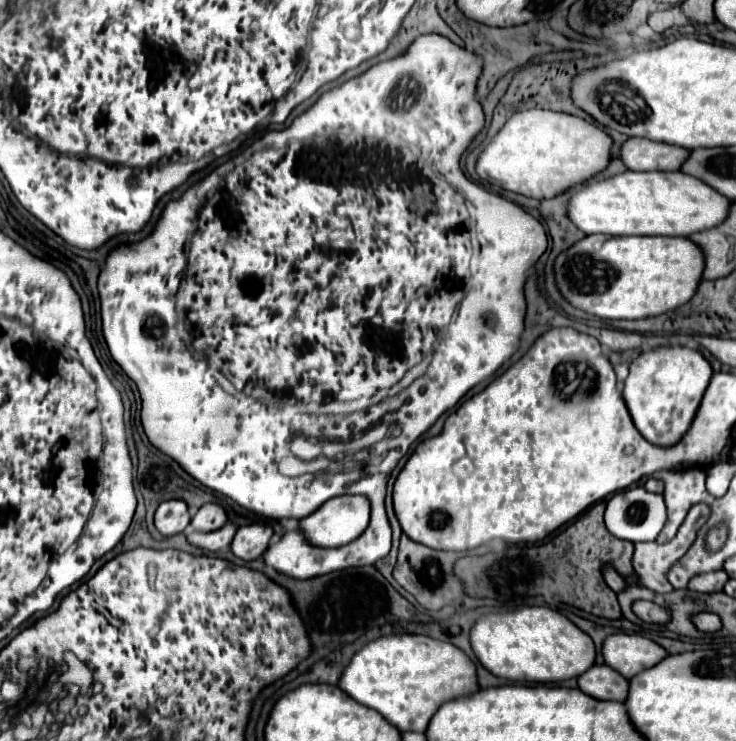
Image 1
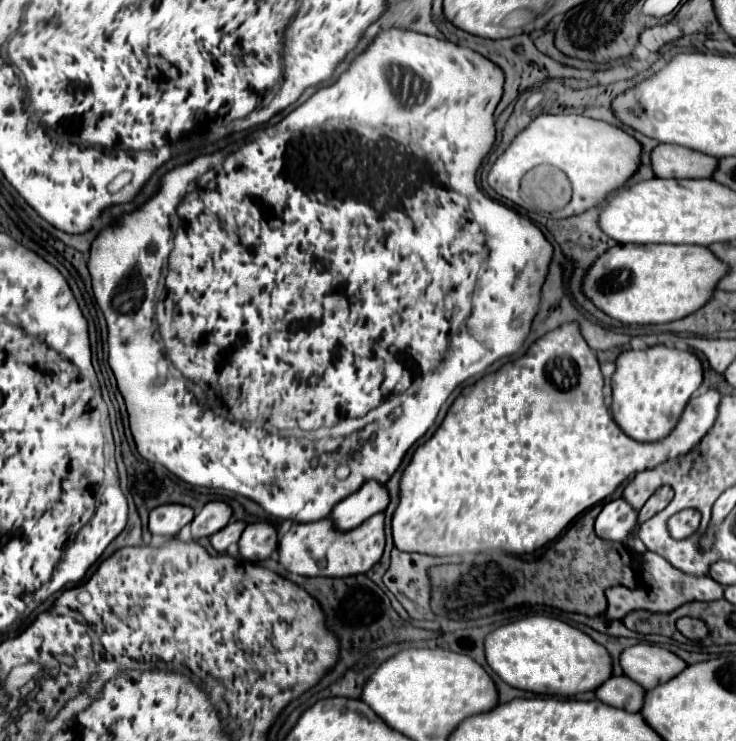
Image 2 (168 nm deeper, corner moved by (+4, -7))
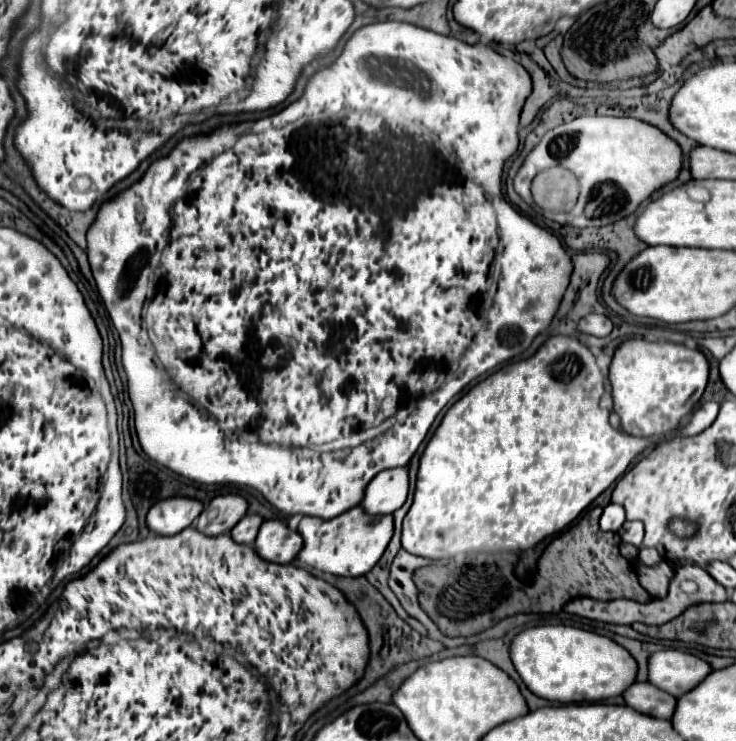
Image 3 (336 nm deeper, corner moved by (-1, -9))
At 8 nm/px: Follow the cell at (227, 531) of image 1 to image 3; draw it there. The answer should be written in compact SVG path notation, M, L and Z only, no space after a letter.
M245 515L233 529L231 529L231 537L237 541L237 543L245 543L245 545L251 545L259 533L259 527L263 523L263 517L261 515Z

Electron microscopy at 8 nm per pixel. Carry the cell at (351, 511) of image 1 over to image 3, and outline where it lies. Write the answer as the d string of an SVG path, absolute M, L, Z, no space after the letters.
M393 467L381 471L367 487L367 495L361 503L365 511L371 511L373 515L387 515L397 511L409 491L409 467Z

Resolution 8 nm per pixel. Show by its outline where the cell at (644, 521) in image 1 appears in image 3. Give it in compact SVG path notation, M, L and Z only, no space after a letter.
M607 505L603 509L603 515L599 519L599 525L603 531L619 531L619 527L625 523L625 509L621 505Z

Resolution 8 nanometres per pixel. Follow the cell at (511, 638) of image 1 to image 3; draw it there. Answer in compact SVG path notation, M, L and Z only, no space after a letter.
M569 625L525 629L513 639L511 659L529 691L559 703L595 703L619 697L633 685L639 671L633 655L613 639Z

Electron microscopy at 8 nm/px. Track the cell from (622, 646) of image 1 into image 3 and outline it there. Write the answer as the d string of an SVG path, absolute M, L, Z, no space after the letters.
M675 649L659 651L649 657L649 681L673 697L683 697L695 689L711 671L713 667L707 661Z

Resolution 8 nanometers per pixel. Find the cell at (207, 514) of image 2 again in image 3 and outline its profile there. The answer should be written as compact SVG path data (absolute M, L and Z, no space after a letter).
M219 495L197 517L195 527L205 535L229 533L247 513L247 501L241 495Z

